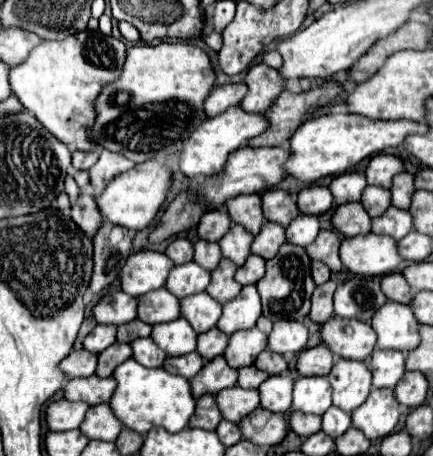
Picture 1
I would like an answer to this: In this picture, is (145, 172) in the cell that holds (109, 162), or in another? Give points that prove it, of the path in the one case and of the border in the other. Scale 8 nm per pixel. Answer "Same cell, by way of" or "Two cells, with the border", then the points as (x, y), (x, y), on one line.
Two cells, with the border (95, 197), (99, 197), (104, 192), (105, 186), (114, 177), (133, 169), (135, 164)

